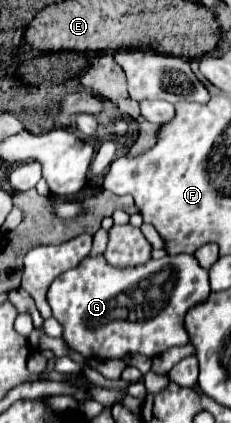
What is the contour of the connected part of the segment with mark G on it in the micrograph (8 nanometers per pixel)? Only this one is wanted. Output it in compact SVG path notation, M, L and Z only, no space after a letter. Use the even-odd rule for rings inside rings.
M96 255L96 257L86 257L78 267L72 267L68 269L66 273L62 273L60 277L56 277L56 281L50 285L48 289L48 305L52 307L52 315L60 321L60 325L64 327L64 341L78 353L82 353L86 359L122 359L126 355L146 355L146 357L158 357L162 355L164 351L172 349L172 347L182 347L182 345L188 345L190 343L190 337L188 337L188 331L184 329L184 317L188 313L188 309L204 303L208 299L208 293L210 293L210 285L208 285L208 271L202 269L196 261L194 255L176 255L176 257L162 257L162 259L154 259L154 261L148 261L144 265L138 265L138 267L112 267L104 261L104 255ZM122 295L126 297L128 301L128 307L118 307L118 299L122 299Z

